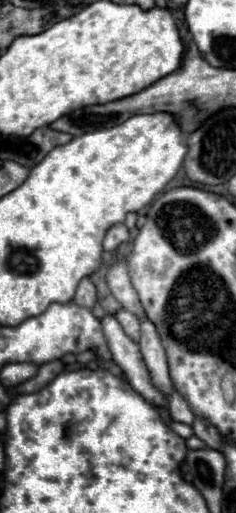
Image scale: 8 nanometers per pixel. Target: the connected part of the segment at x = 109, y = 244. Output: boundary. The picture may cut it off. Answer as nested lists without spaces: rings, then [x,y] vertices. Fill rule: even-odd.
[[[116,224],[116,226],[112,226],[112,228],[106,232],[106,238],[104,238],[104,250],[114,252],[114,250],[118,250],[118,246],[126,244],[128,240],[130,240],[128,228],[126,228],[124,224]]]

